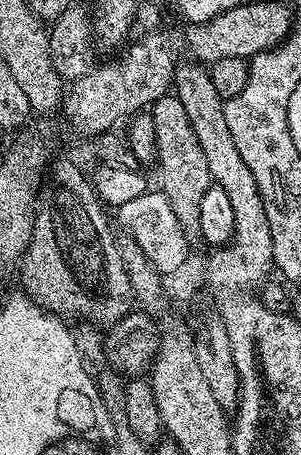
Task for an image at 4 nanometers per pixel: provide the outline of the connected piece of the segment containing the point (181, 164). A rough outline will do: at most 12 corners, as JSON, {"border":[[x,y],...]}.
{"border":[[176,95],[151,104],[158,186],[184,231],[198,232],[213,186]]}

